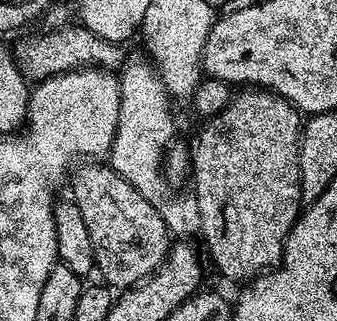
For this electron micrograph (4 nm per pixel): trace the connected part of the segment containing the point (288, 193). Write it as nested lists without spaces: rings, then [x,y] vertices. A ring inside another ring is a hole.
[[[262,87],[236,92],[230,104],[212,116],[199,133],[191,152],[195,190],[193,196],[201,215],[201,238],[207,243],[211,261],[223,277],[246,283],[283,260],[283,245],[301,212],[301,167],[299,144],[304,118],[290,101]]]

